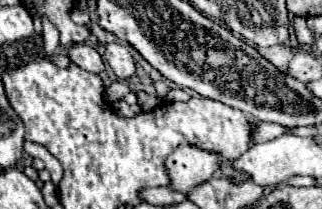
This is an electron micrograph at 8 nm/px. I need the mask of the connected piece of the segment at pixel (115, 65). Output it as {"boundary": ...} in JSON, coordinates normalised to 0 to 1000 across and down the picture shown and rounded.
{"boundary":[[[332,206],[320,273],[326,273],[326,292],[339,301],[339,321],[351,330],[351,349],[363,359],[370,388],[394,388],[401,368],[413,368],[419,292],[413,292],[413,273],[407,273],[407,254],[388,215]]]}

